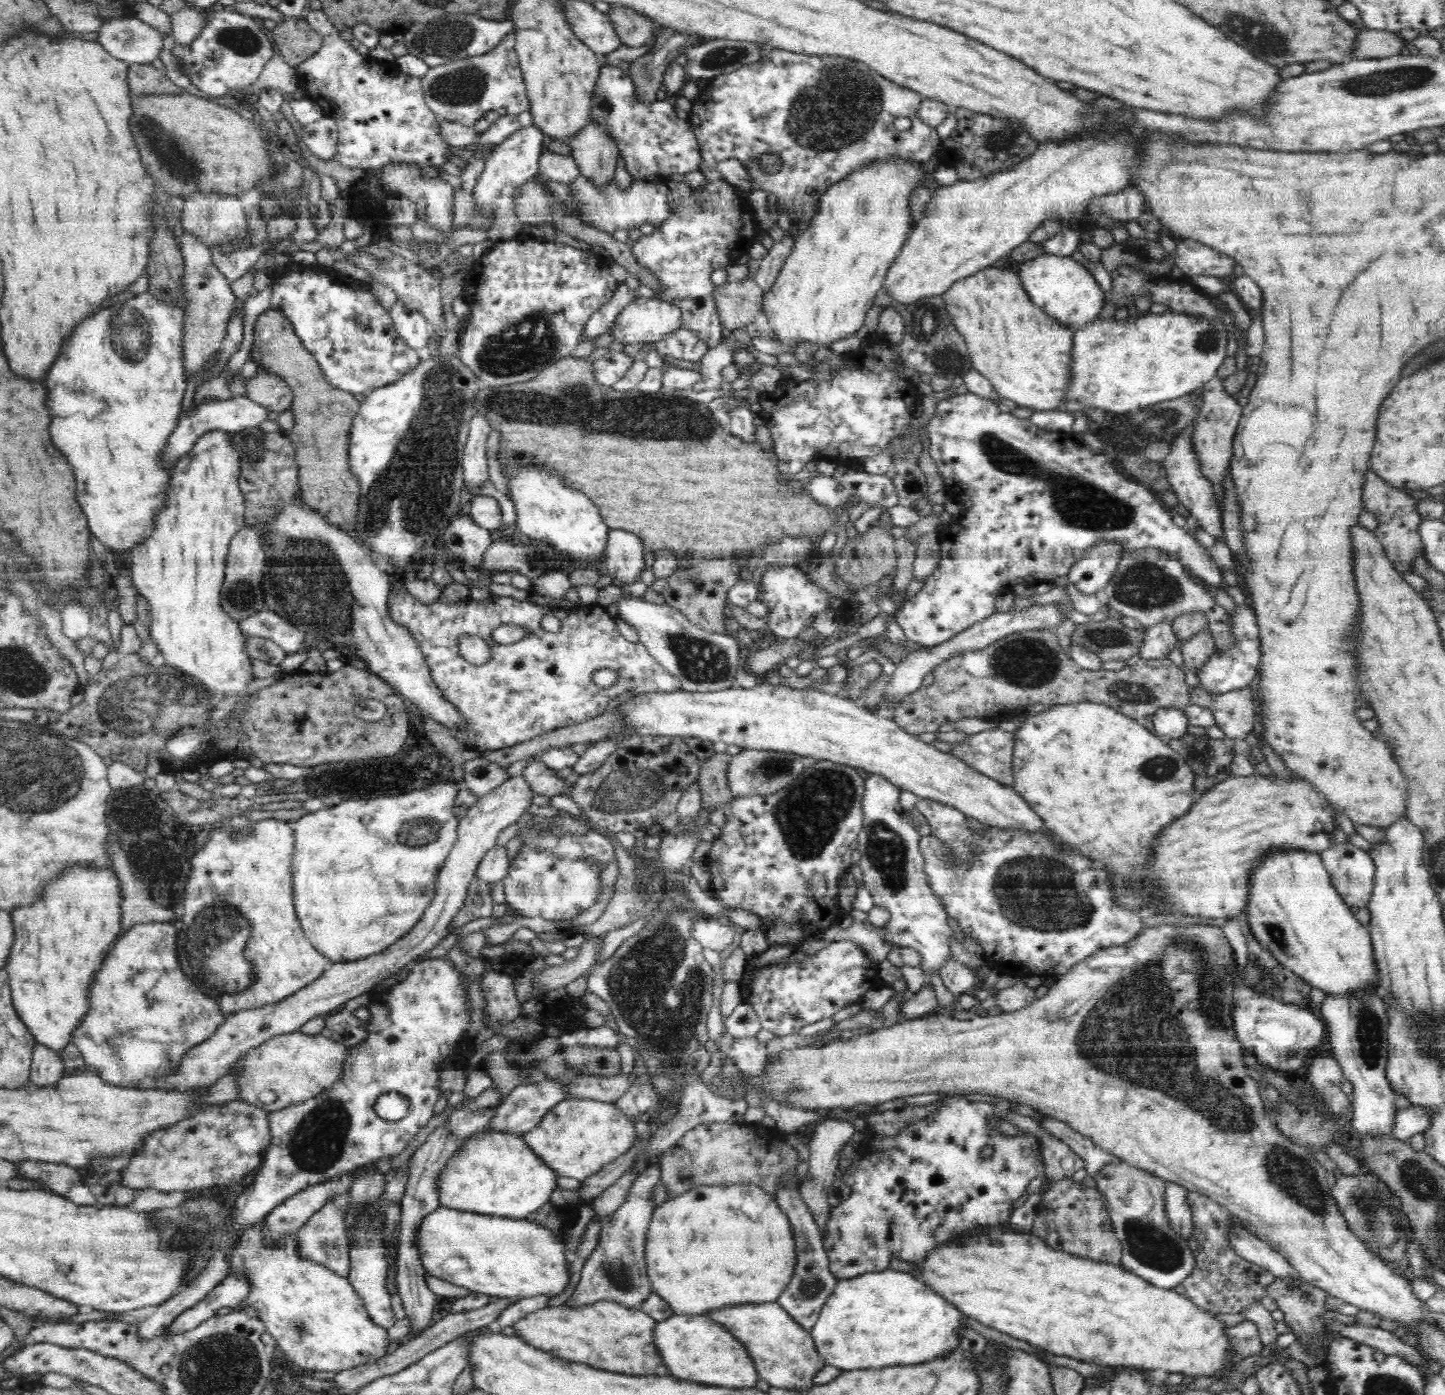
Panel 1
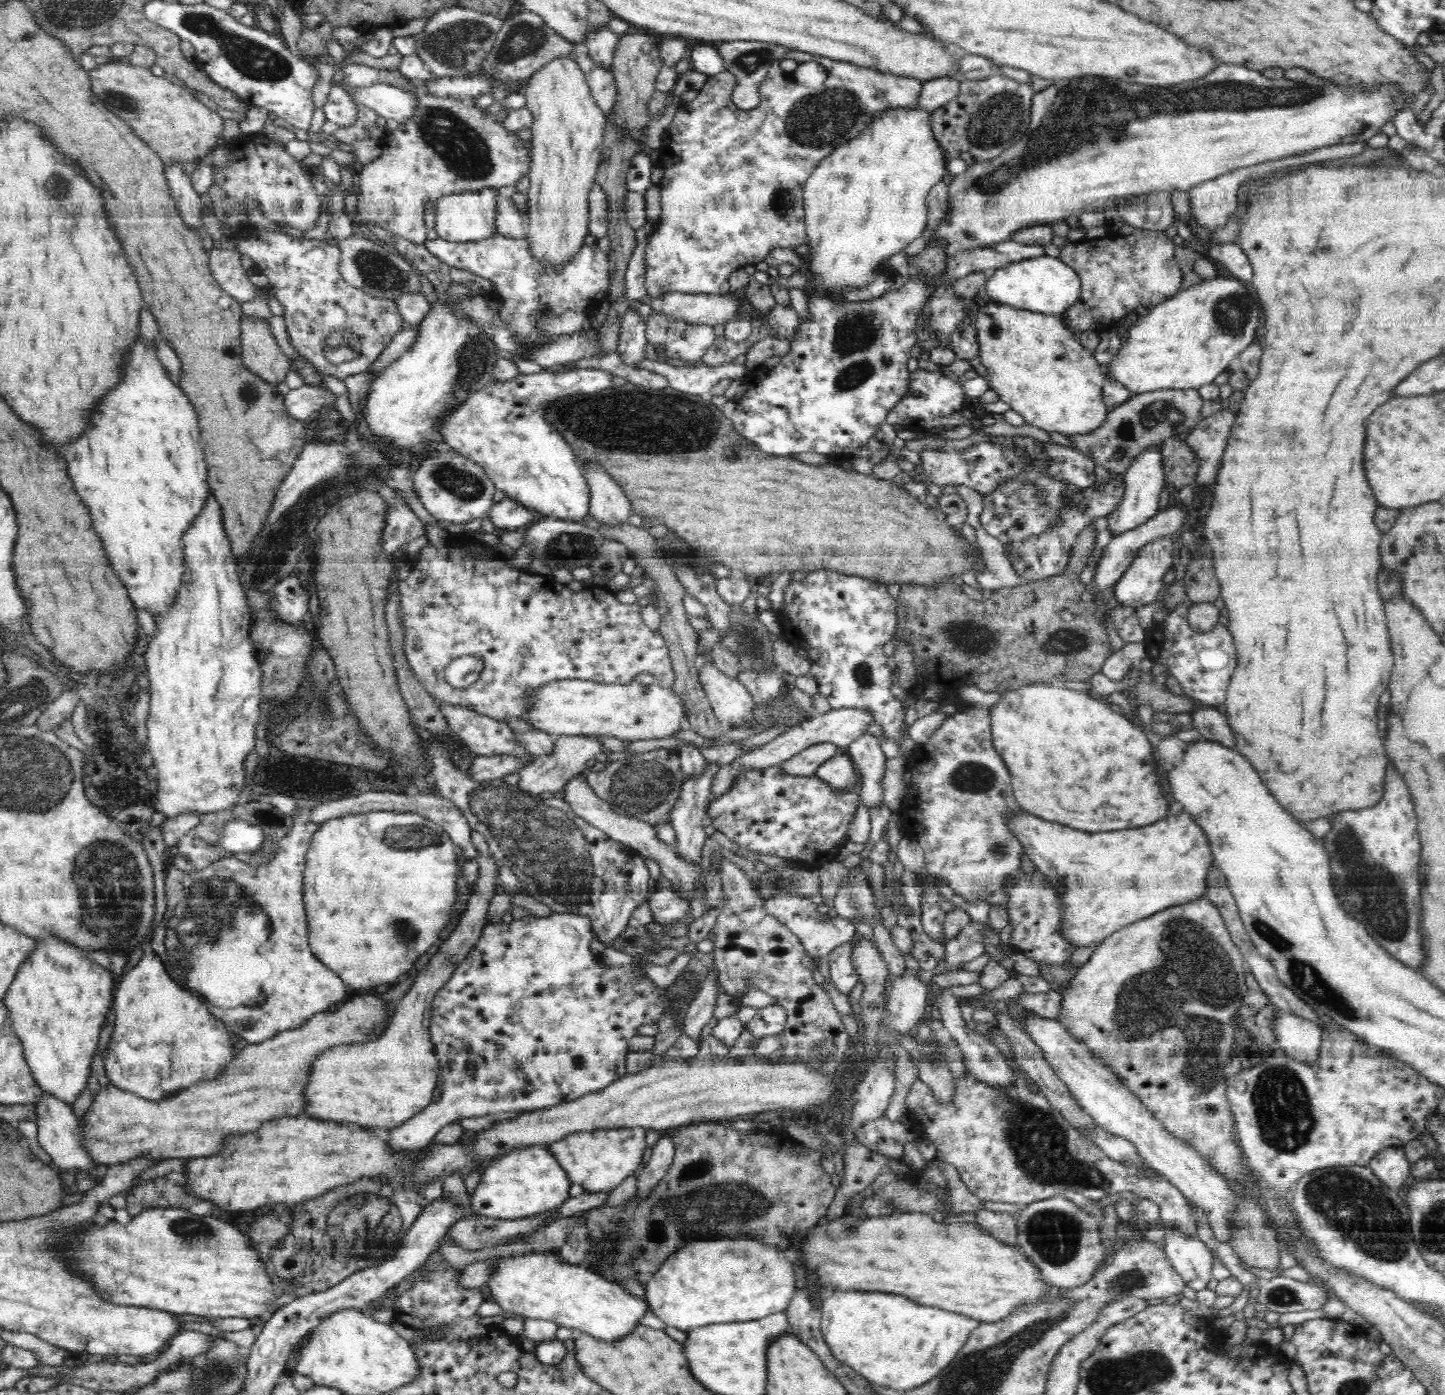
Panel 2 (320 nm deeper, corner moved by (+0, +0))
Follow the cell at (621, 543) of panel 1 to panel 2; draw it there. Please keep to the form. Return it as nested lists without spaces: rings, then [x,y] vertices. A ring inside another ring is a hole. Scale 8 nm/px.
[[[595,462],[580,464],[591,491],[589,514],[598,522],[610,526],[628,521],[632,508],[620,486],[616,486],[616,482],[612,482],[612,478],[608,478],[608,474]]]

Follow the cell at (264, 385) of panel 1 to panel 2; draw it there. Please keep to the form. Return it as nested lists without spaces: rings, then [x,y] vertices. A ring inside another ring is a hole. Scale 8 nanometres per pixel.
[[[243,315],[241,318],[241,357],[244,366],[270,385],[285,380],[291,360],[278,346],[268,321]]]

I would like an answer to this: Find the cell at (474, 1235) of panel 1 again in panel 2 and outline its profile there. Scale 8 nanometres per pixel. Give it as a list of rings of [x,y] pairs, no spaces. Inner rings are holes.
[[[530,1252],[530,1254],[526,1253],[526,1256],[516,1256],[516,1258],[502,1257],[500,1266],[497,1266],[496,1260],[492,1274],[488,1278],[488,1286],[490,1286],[492,1300],[502,1306],[506,1312],[514,1312],[525,1318],[549,1320],[562,1328],[572,1328],[575,1333],[590,1334],[604,1342],[614,1342],[630,1334],[640,1324],[640,1320],[648,1310],[647,1300],[628,1293],[622,1284],[614,1283],[596,1274],[584,1263],[575,1264],[563,1260],[560,1262],[558,1256],[544,1254],[544,1252]]]

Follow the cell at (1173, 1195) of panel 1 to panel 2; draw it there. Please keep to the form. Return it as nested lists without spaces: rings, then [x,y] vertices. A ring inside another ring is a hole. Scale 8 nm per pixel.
[[[1172,1225],[1167,1227],[1171,1233],[1166,1235],[1162,1248],[1168,1260],[1190,1288],[1204,1290],[1213,1278],[1211,1250],[1198,1236],[1186,1235]]]

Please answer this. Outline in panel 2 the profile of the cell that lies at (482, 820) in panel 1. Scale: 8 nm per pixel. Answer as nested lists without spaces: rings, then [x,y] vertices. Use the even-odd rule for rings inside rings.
[[[559,735],[553,751],[542,756],[536,756],[535,760],[530,765],[525,765],[519,772],[518,787],[522,791],[537,795],[553,794],[558,791],[563,791],[566,782],[570,782],[572,778],[583,776],[587,771],[588,766],[592,765],[595,756],[598,756],[604,750],[602,742],[598,736],[588,735]]]

